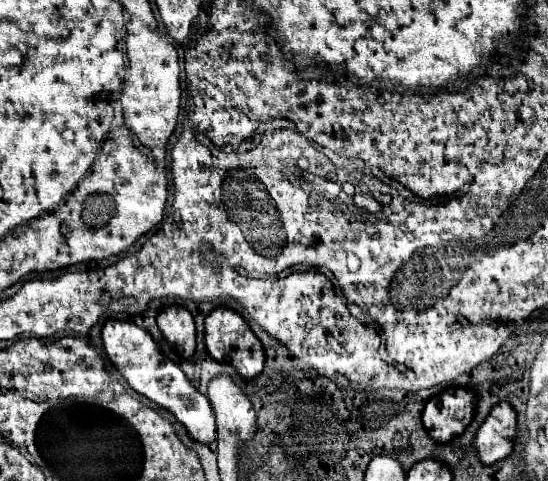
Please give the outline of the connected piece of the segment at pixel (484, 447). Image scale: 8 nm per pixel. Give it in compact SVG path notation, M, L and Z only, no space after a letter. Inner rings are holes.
M500 401L476 433L476 453L484 465L502 461L512 453L516 437L516 411Z

